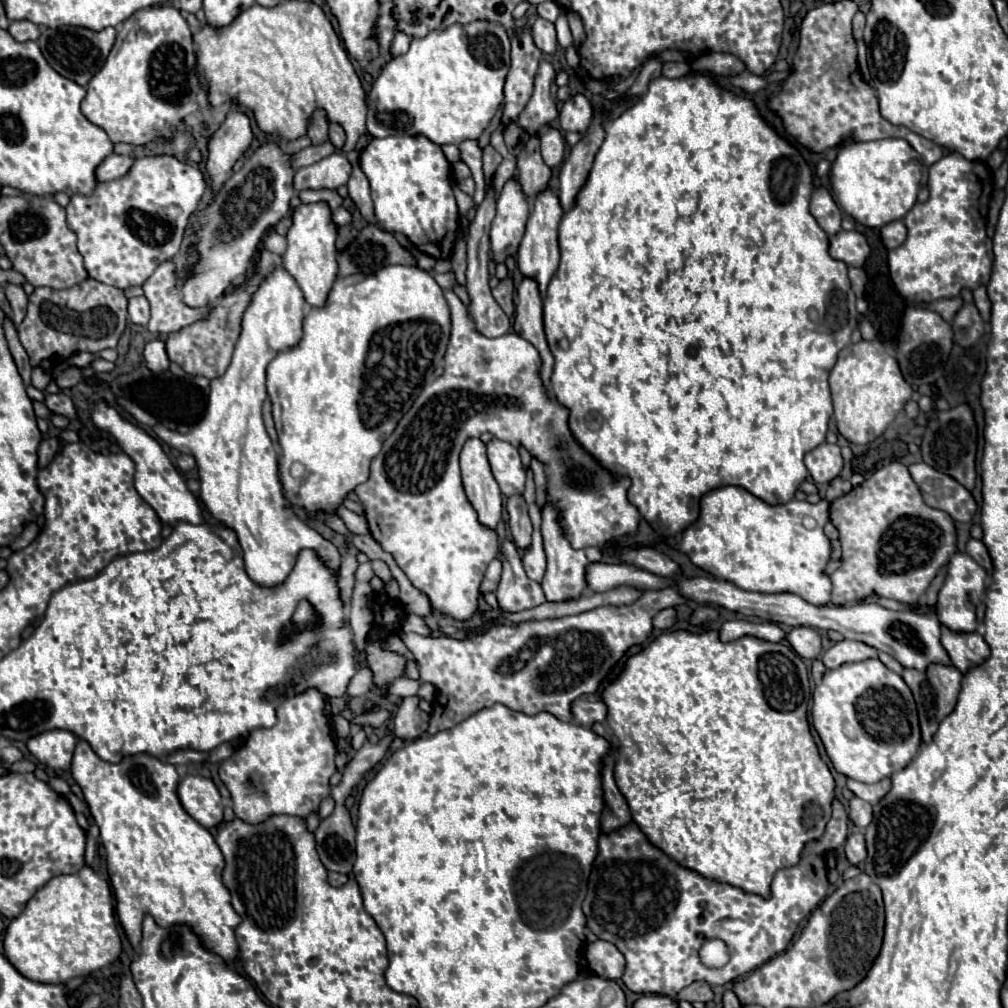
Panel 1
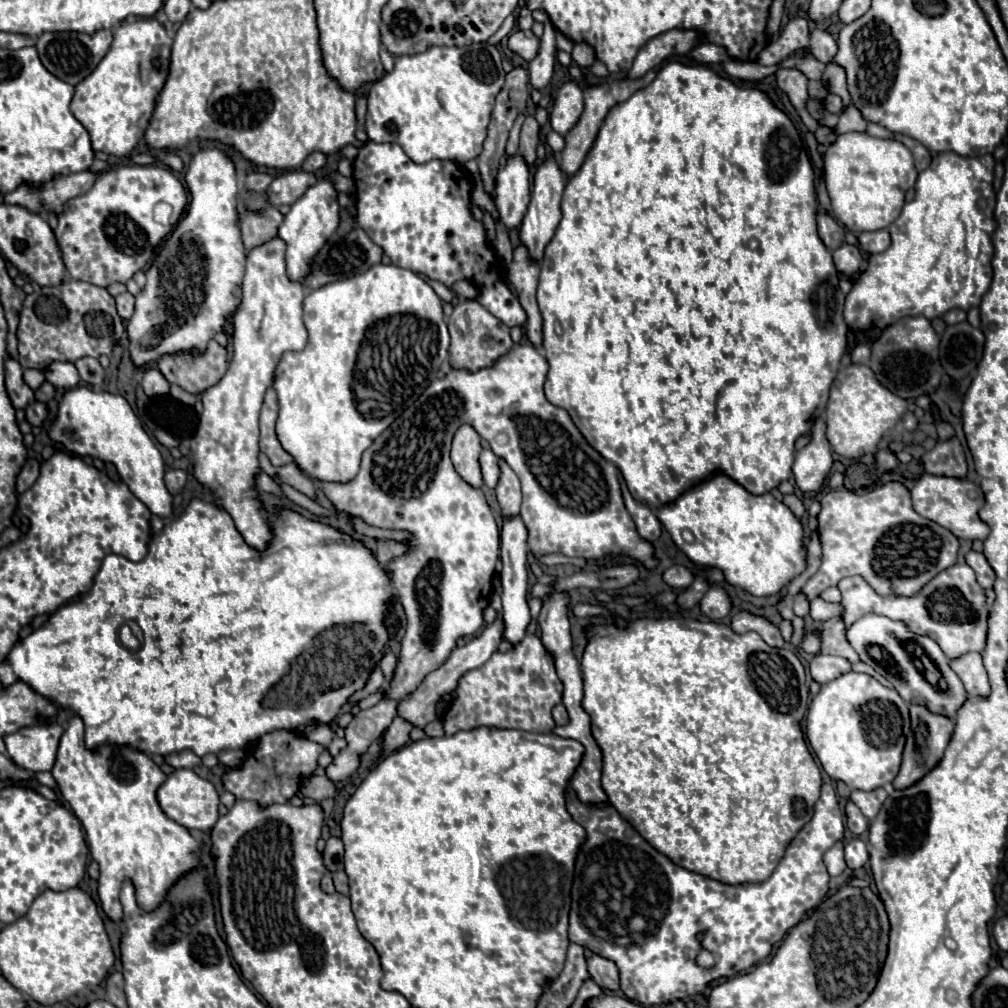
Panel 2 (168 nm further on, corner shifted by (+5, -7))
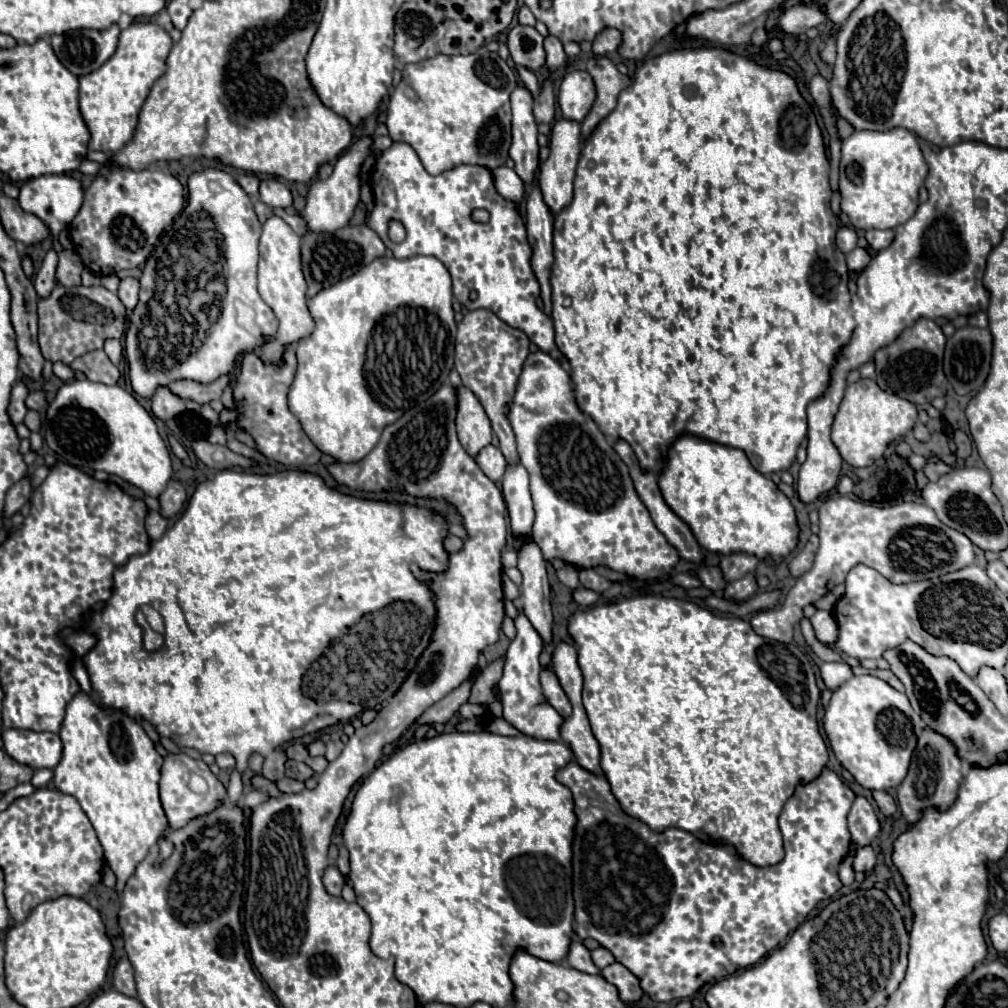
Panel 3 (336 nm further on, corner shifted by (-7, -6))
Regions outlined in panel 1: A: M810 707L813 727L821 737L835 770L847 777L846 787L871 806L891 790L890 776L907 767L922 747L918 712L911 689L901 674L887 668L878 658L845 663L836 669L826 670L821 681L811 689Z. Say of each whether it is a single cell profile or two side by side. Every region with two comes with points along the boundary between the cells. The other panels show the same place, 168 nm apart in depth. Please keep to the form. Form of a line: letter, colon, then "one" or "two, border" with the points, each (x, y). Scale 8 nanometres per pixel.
A: two, border (847, 778), (868, 783), (876, 782), (884, 777), (889, 778)

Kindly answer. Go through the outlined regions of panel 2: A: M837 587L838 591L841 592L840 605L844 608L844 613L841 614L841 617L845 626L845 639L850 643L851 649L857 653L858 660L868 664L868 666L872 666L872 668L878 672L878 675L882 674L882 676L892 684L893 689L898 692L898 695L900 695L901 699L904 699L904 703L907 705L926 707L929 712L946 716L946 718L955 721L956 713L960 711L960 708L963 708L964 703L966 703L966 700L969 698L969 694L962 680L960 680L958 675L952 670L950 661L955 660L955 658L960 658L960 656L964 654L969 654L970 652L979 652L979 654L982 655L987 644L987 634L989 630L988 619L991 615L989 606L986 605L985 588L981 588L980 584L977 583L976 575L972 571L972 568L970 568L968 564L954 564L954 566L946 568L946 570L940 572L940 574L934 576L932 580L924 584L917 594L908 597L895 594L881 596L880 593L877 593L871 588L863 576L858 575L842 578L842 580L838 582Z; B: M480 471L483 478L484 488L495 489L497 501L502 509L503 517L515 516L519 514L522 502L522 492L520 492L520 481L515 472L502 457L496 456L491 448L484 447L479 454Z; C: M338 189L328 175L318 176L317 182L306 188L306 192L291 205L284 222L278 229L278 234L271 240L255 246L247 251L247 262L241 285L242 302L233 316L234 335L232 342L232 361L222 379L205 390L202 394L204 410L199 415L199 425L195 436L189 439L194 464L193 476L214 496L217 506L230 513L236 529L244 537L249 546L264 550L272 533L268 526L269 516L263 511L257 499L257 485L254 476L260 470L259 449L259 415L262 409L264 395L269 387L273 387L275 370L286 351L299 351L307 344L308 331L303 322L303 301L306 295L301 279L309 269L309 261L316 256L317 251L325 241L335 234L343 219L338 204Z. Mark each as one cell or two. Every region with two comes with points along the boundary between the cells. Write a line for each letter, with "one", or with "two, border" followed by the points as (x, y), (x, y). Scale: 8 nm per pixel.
A: two, border (845, 631), (860, 617), (876, 613), (901, 622), (916, 634), (927, 635), (950, 660)
B: two, border (499, 457), (497, 461), (499, 475), (494, 486), (495, 488)
C: two, border (276, 235), (286, 245), (284, 259), (287, 275), (291, 279), (300, 281)

